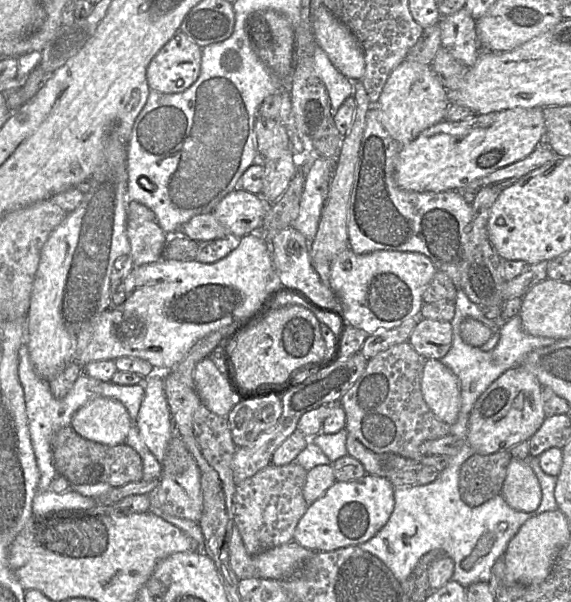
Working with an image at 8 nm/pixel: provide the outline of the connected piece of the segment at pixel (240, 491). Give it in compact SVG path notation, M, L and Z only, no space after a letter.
M293 461L283 466L270 463L253 476L236 484L234 525L238 528L250 556L293 540L295 528L308 508L303 497L307 472Z

